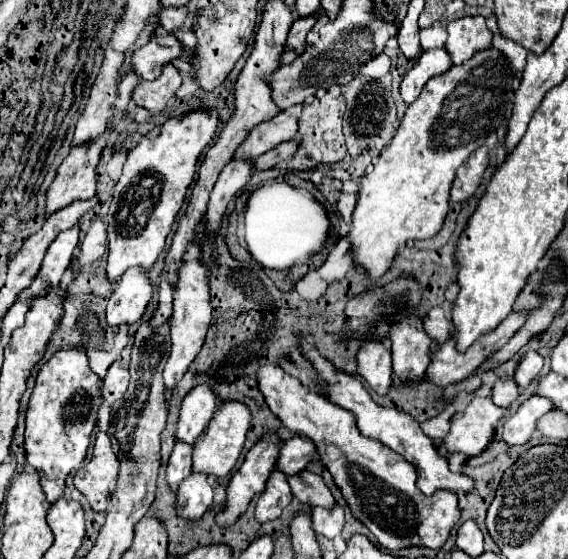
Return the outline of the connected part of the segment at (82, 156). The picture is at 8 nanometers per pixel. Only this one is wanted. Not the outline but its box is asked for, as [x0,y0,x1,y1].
[45,127,111,215]

